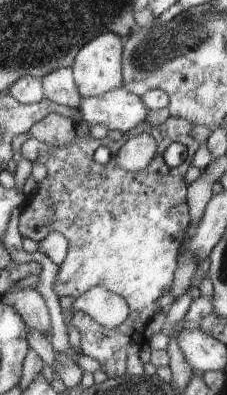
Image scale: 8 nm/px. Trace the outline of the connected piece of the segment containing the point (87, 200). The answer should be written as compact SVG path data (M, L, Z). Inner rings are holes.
M170 116L158 126L147 121L139 123L130 132L125 131L119 140L77 136L71 144L57 147L33 137L21 147L22 157L32 163L42 163L47 175L36 182L34 192L23 203L19 232L23 238L28 237L34 242L49 232L58 232L69 243L66 257L56 273L53 290L59 297L77 298L94 286L100 286L120 295L129 305L128 319L114 329L102 327L84 312L76 312L69 319L81 333L79 352L100 363L100 370L106 378L138 377L144 373L142 361L138 359L145 338L142 327L146 327L146 323L161 309L156 300L170 289L178 269L180 244L190 226L184 173L190 167L190 158L199 148L191 134L194 126L193 121ZM142 132L148 132L156 140L154 159L144 169L135 172L119 168L116 153L132 134ZM174 141L186 145L187 158L180 166L171 168L162 155ZM100 145L111 151L105 164L93 158ZM48 209L54 211L50 224L46 217Z

